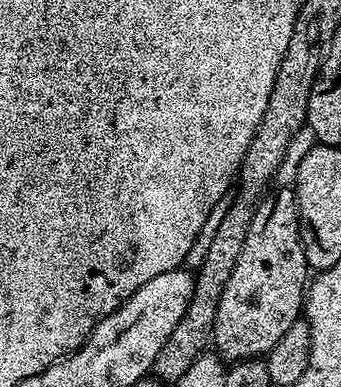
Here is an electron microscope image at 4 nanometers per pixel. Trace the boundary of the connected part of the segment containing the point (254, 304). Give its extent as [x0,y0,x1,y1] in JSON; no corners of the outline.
[211,188,309,364]

